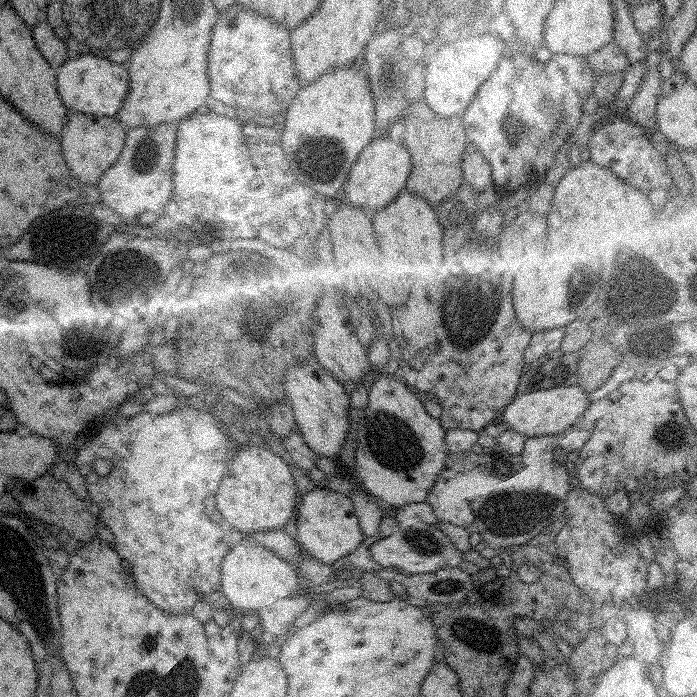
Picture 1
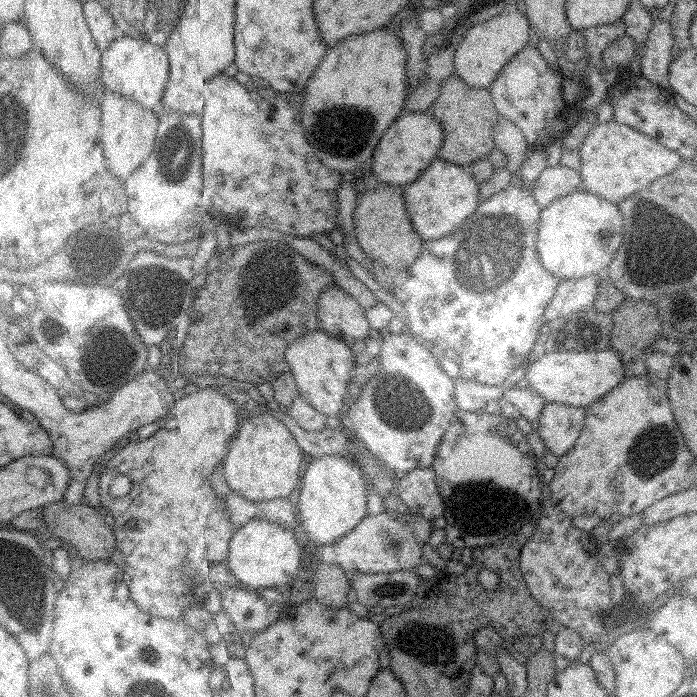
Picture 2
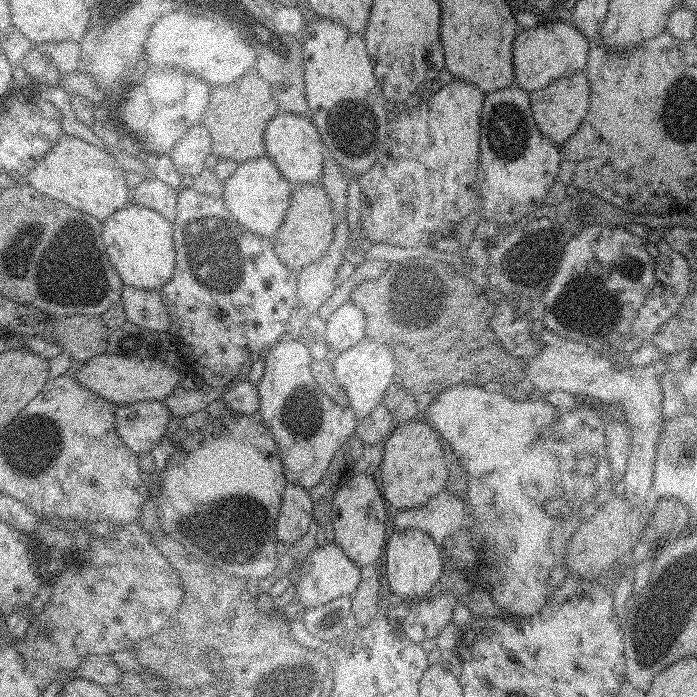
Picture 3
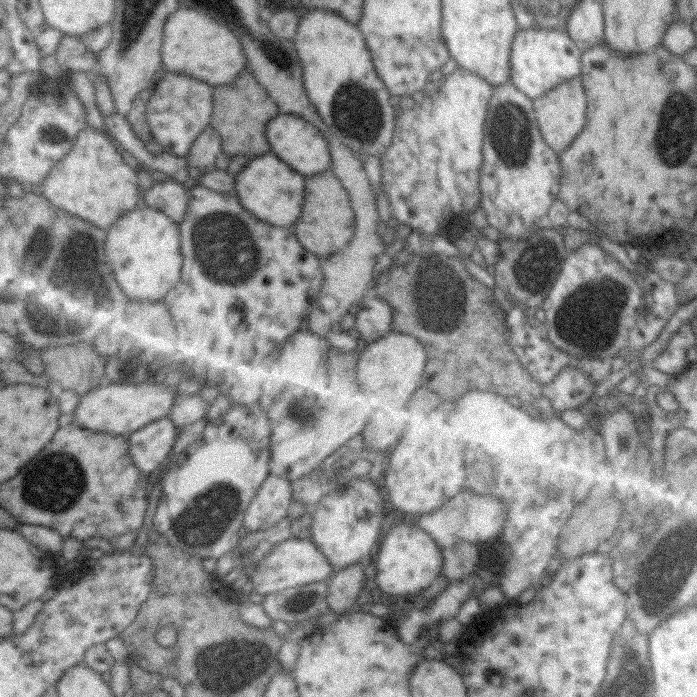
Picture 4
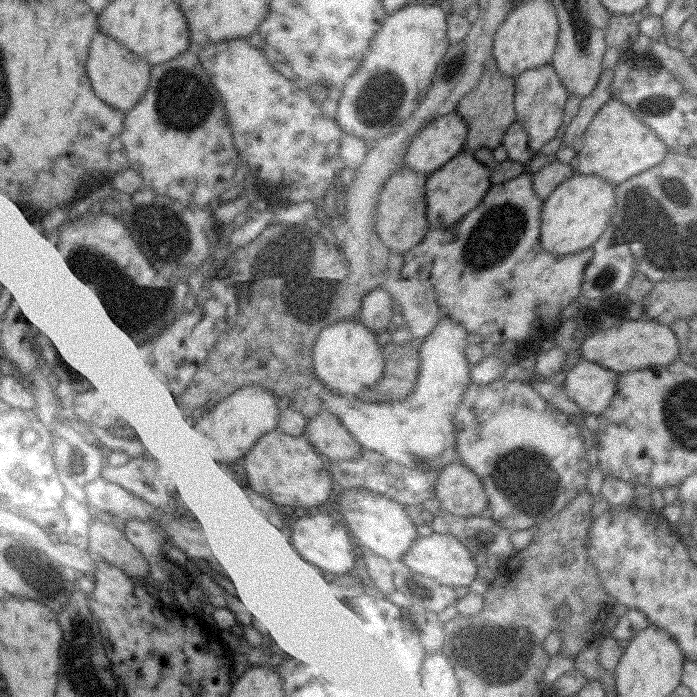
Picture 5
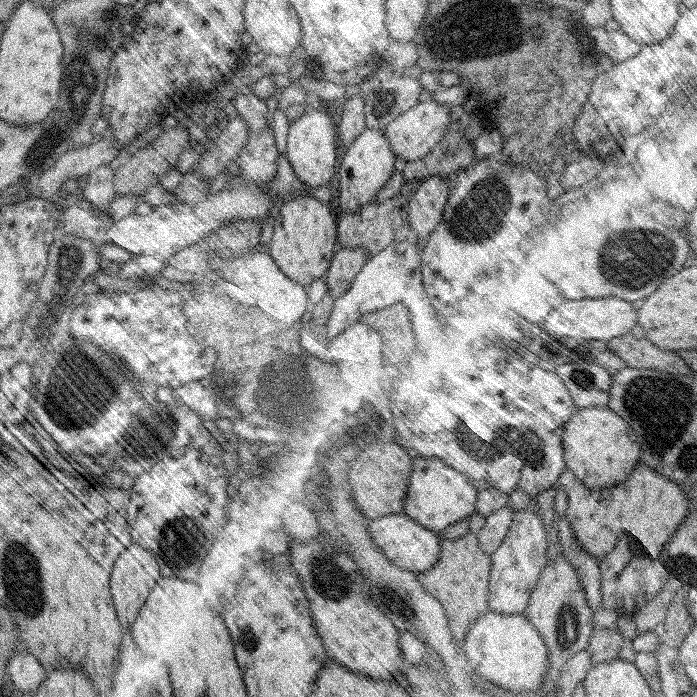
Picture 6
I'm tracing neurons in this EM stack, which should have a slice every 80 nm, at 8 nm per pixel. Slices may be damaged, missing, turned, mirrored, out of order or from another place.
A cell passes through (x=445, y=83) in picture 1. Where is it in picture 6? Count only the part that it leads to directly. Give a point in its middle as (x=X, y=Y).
(x=507, y=650)

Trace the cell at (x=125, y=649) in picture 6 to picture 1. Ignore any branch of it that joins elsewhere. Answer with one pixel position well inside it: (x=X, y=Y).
(x=56, y=53)

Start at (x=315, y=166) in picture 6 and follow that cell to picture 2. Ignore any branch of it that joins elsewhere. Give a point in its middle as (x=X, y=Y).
(x=261, y=554)

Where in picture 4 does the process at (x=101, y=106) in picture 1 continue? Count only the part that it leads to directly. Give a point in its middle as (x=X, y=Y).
(x=538, y=59)

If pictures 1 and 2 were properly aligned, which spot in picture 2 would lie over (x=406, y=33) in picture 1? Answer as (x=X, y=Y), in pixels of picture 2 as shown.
(x=434, y=14)

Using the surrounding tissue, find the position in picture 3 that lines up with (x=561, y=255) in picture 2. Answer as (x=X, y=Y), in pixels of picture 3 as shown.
(x=161, y=271)

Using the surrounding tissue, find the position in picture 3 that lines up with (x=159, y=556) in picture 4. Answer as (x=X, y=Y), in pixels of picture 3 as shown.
(x=178, y=562)

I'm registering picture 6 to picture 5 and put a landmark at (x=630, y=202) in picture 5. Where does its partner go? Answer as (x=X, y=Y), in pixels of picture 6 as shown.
(x=650, y=441)

